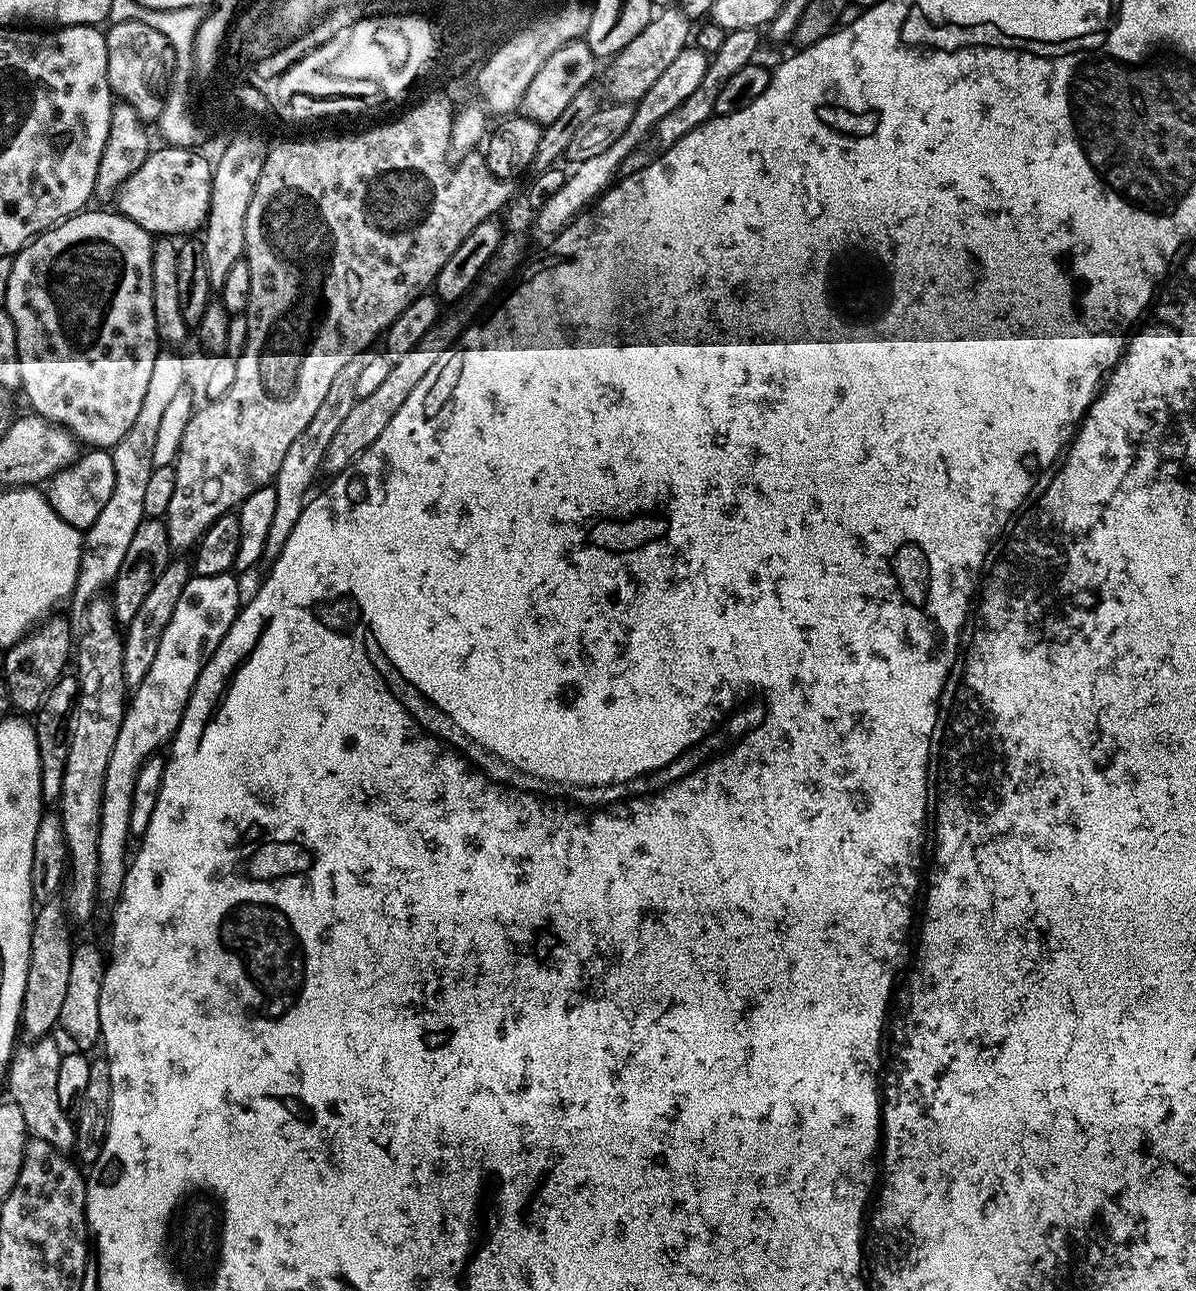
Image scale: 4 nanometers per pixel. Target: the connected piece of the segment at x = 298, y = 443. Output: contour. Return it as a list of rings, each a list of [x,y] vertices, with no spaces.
[[[359,356],[346,362],[342,366],[341,372],[333,379],[329,391],[325,395],[325,400],[318,406],[317,413],[310,418],[310,423],[302,430],[298,437],[294,438],[292,445],[286,450],[286,455],[282,458],[276,479],[272,485],[276,490],[276,502],[274,502],[274,518],[270,525],[270,534],[266,538],[266,550],[264,551],[264,560],[271,562],[282,554],[282,546],[286,546],[286,538],[290,538],[290,530],[294,530],[294,522],[302,514],[305,504],[307,503],[314,480],[321,475],[326,449],[330,446],[330,441],[334,438],[335,431],[338,430],[339,424],[350,414],[350,409],[354,402],[358,400],[356,396],[356,387],[358,377],[367,359]]]

